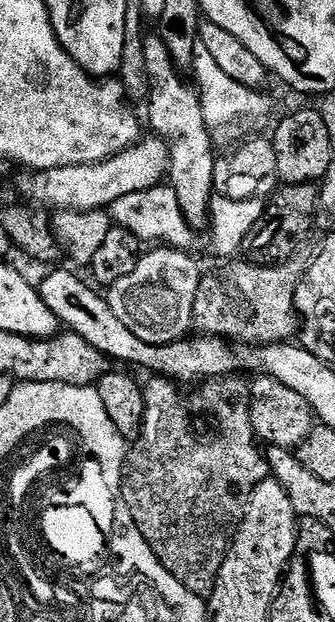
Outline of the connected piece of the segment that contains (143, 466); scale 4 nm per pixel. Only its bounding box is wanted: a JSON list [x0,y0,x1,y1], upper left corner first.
[121,375,270,597]

